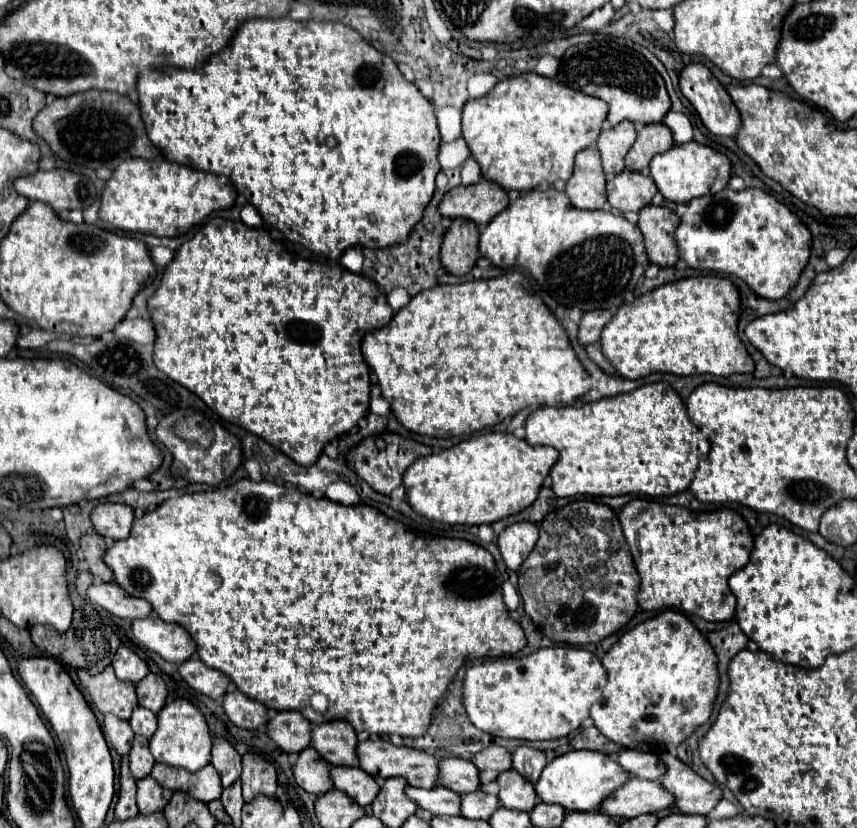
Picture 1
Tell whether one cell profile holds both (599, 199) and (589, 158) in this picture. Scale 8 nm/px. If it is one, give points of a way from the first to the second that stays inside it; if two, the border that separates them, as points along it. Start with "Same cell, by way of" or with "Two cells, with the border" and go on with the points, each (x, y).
Same cell, by way of (590, 179)

